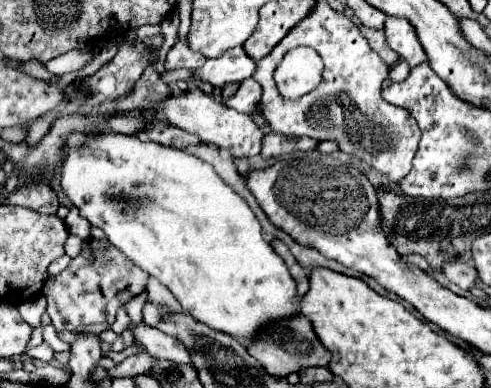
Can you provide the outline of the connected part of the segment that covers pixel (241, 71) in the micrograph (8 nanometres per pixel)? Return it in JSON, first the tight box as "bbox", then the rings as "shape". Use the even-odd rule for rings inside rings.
{"bbox":[192,47,256,89],"shape":[[[236,47],[224,57],[208,59],[204,67],[192,71],[192,83],[210,83],[214,89],[224,89],[228,83],[242,83],[244,79],[252,77],[252,69],[256,69],[256,63],[244,53],[242,47]]]}

